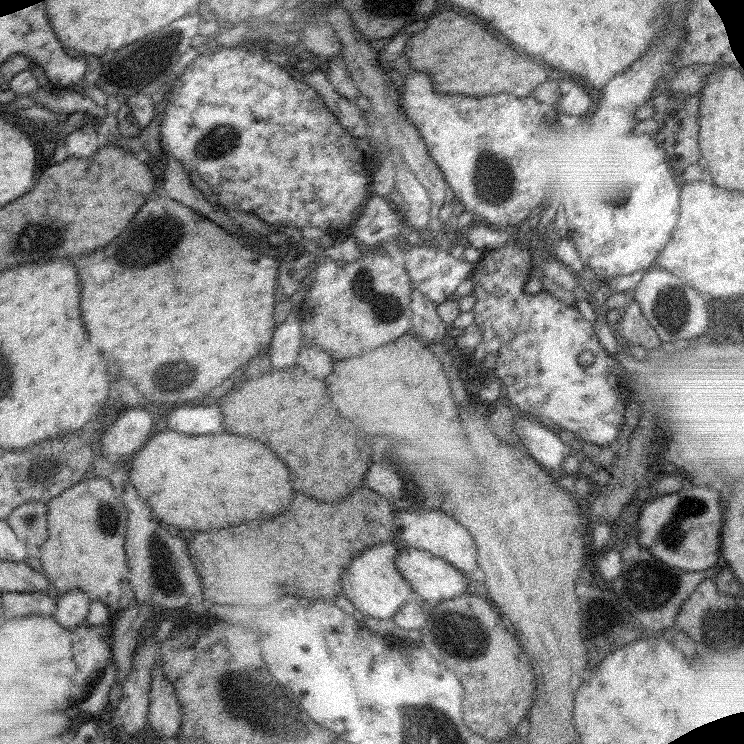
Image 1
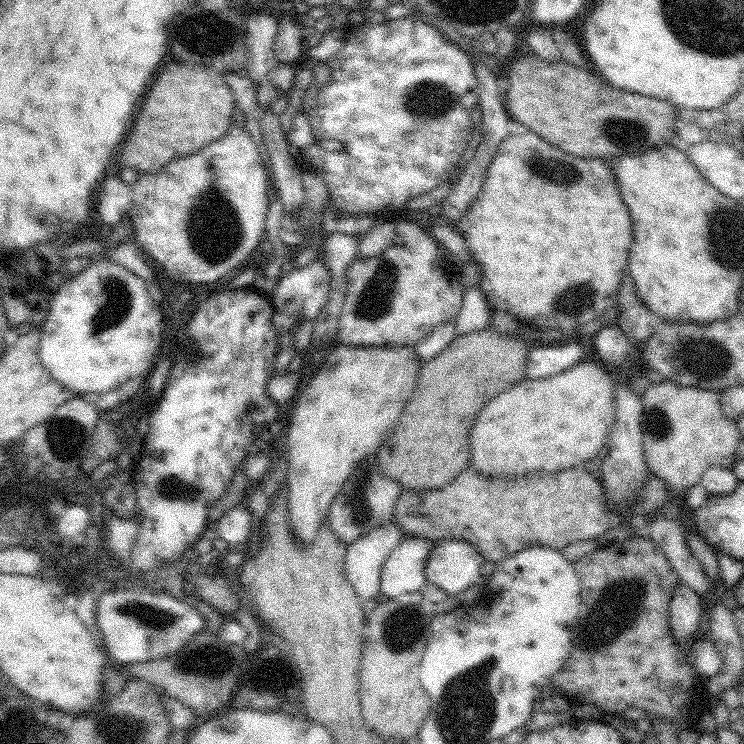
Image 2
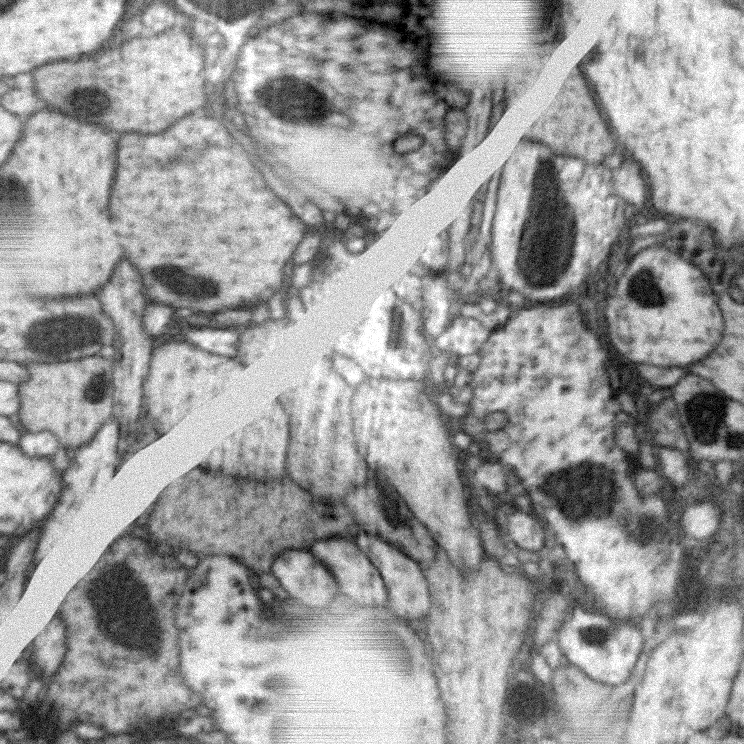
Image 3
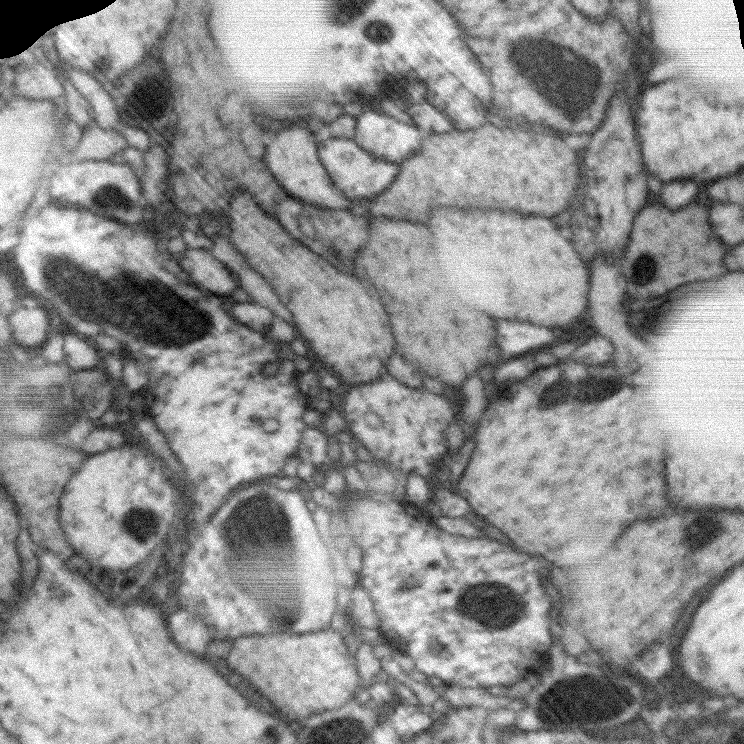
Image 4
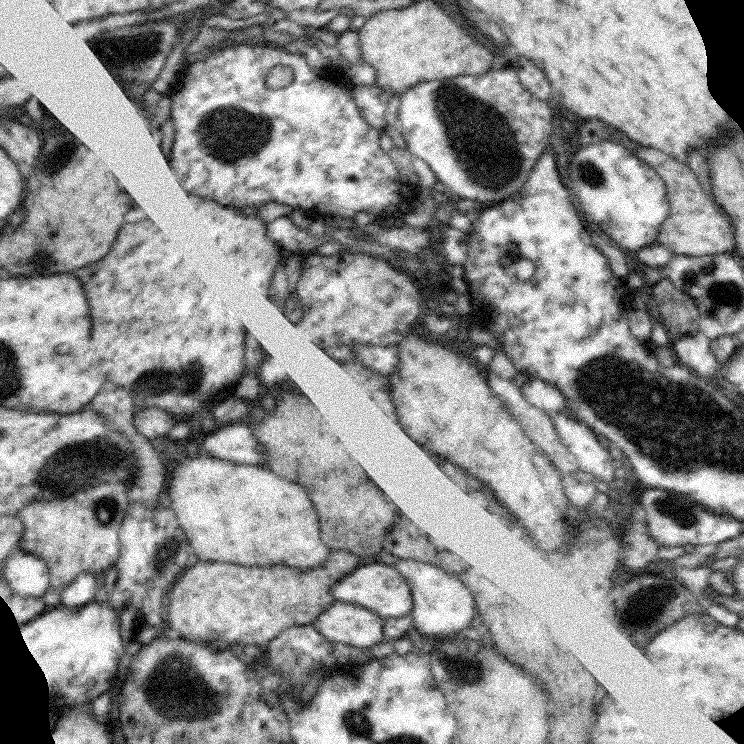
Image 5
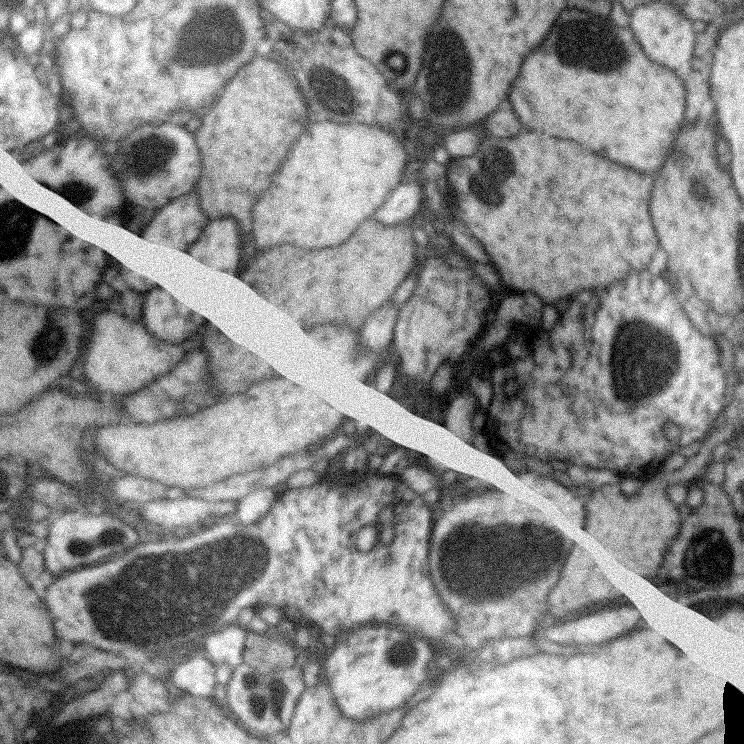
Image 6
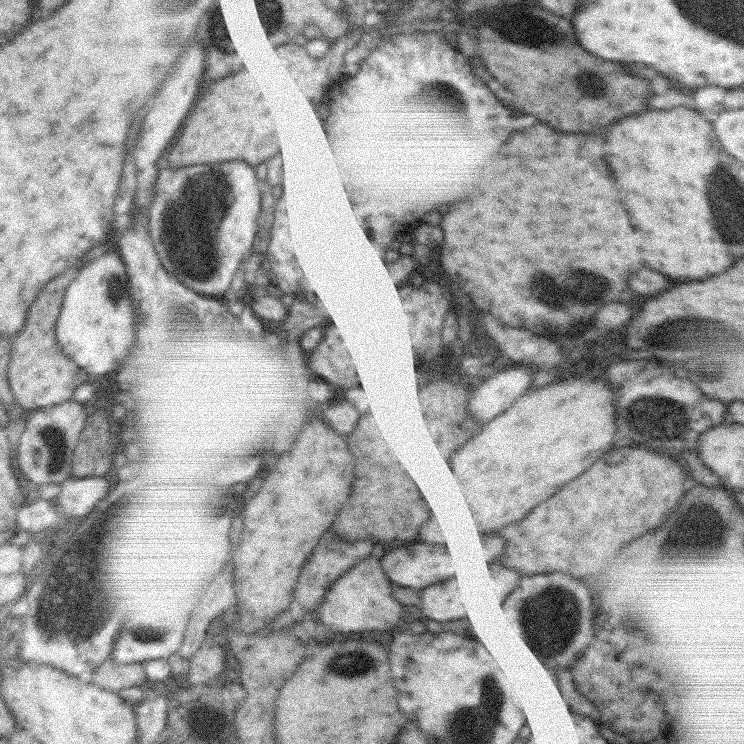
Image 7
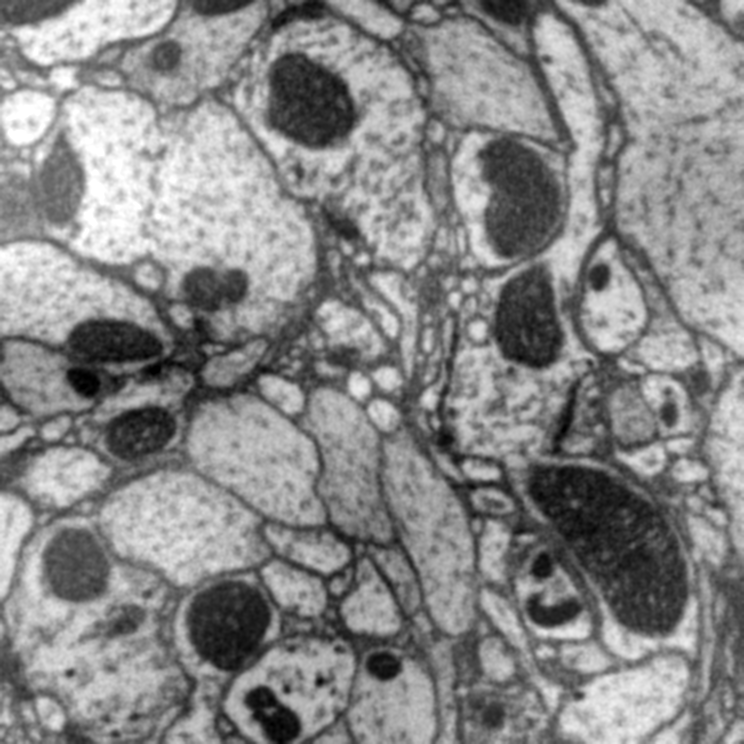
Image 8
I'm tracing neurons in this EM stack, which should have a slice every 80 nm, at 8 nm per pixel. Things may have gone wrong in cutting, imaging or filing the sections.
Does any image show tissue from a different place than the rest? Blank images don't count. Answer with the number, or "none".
none

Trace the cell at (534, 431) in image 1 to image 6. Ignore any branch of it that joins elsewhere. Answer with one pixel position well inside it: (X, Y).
(169, 514)

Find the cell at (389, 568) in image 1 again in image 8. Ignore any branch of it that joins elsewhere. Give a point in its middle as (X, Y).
(294, 590)

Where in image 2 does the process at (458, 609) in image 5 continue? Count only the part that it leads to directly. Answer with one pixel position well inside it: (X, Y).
(364, 558)

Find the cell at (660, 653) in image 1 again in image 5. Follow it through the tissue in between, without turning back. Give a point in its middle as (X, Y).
(697, 673)

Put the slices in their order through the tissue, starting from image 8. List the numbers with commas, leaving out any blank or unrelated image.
8, 7, 6, 5, 4, 3, 2, 1

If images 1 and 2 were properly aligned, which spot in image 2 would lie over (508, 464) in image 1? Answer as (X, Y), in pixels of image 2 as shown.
(272, 526)

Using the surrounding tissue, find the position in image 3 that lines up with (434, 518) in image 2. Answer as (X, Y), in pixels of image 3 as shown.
(316, 518)

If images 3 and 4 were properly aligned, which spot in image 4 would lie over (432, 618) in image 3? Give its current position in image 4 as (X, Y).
(264, 147)

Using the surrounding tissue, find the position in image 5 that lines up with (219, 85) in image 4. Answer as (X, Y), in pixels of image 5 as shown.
(525, 657)

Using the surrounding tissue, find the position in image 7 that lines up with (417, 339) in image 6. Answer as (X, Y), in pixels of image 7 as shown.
(332, 367)

